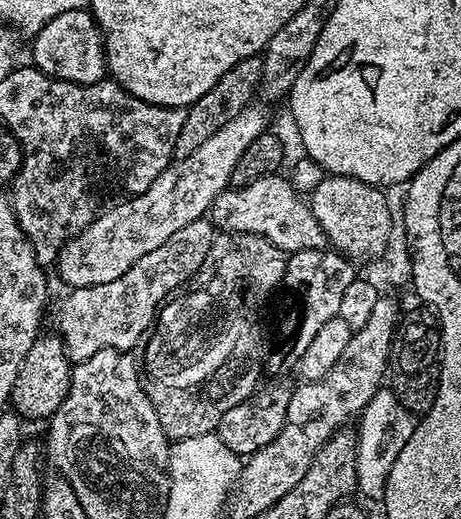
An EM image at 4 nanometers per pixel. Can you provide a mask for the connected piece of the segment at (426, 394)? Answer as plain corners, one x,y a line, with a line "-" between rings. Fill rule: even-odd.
432,310
409,311
400,316
393,341
389,345
387,390
399,397
403,405
414,413
424,413
433,408
437,396
437,376
441,353
441,333
437,316

